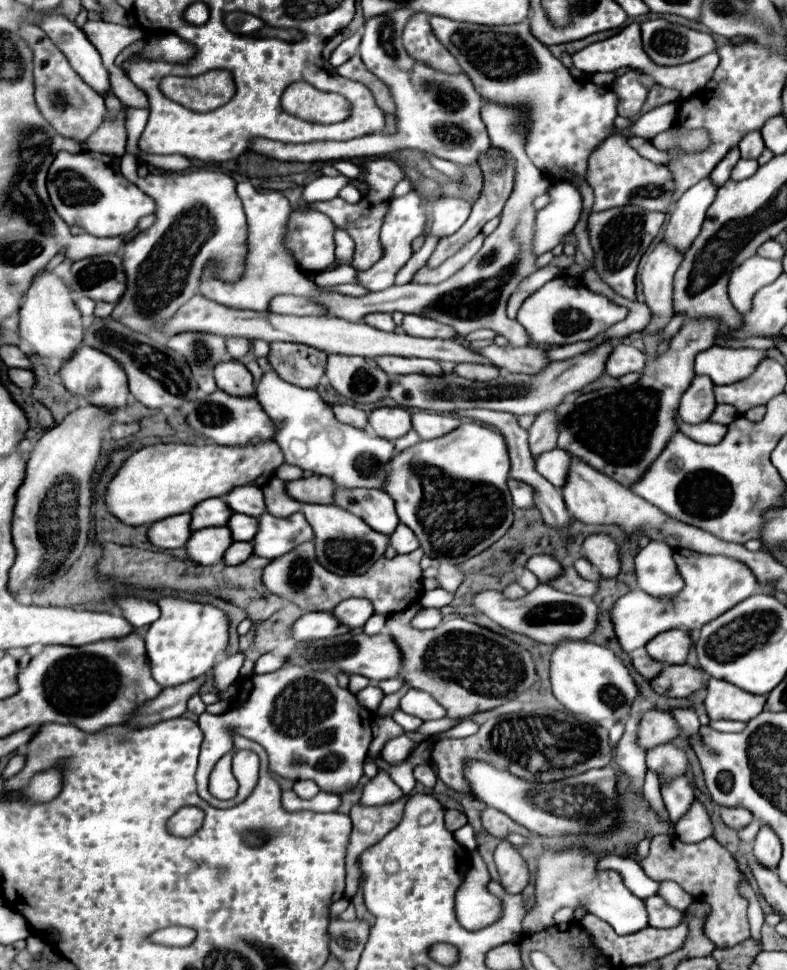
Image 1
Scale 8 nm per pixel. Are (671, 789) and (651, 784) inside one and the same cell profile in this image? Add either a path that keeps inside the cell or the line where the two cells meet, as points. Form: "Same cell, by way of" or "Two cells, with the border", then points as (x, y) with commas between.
Two cells, with the border (661, 781), (660, 794), (662, 795), (663, 803), (665, 804), (666, 810), (668, 811), (669, 819)

